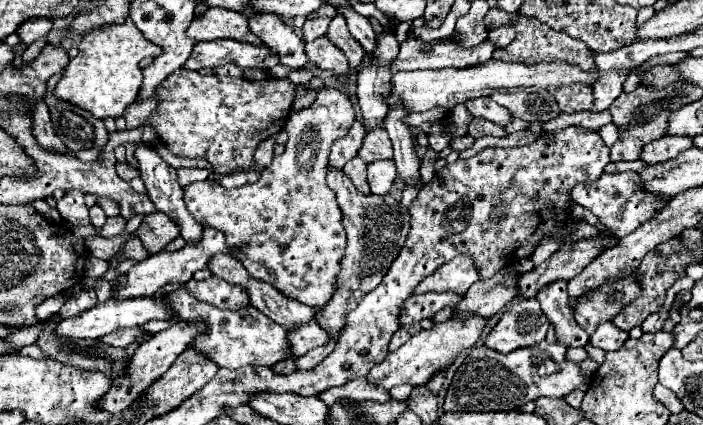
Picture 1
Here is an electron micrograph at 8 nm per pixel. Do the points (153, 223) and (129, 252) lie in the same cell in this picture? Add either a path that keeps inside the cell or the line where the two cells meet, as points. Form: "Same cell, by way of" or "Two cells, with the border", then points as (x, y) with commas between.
Two cells, with the border (133, 235), (142, 241), (142, 244), (144, 245), (144, 248), (148, 251), (149, 255)

